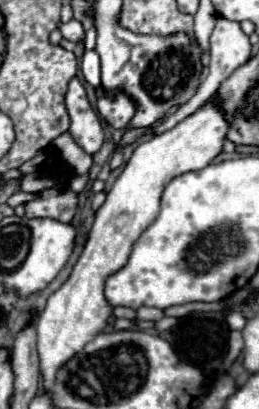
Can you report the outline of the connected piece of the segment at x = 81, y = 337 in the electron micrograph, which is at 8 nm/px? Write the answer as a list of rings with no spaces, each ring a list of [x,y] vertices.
[[[216,96],[172,130],[136,146],[132,158],[106,194],[106,202],[96,212],[94,226],[70,278],[48,298],[44,312],[38,316],[38,356],[46,390],[54,386],[56,370],[108,326],[112,306],[104,298],[104,280],[126,264],[134,240],[158,216],[160,196],[166,184],[174,176],[206,168],[222,152],[228,130],[230,122],[222,112],[222,100]]]

